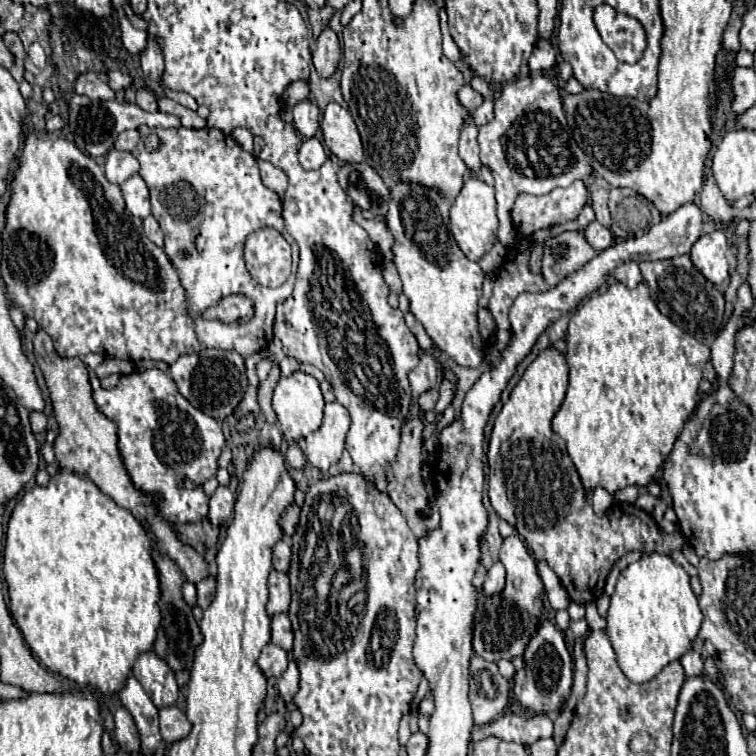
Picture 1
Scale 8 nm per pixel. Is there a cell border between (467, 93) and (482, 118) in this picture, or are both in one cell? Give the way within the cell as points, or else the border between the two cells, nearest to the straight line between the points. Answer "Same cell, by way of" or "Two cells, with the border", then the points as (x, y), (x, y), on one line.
Two cells, with the border (471, 113), (472, 111), (475, 111), (476, 107), (480, 106), (480, 103), (484, 102), (485, 98)

